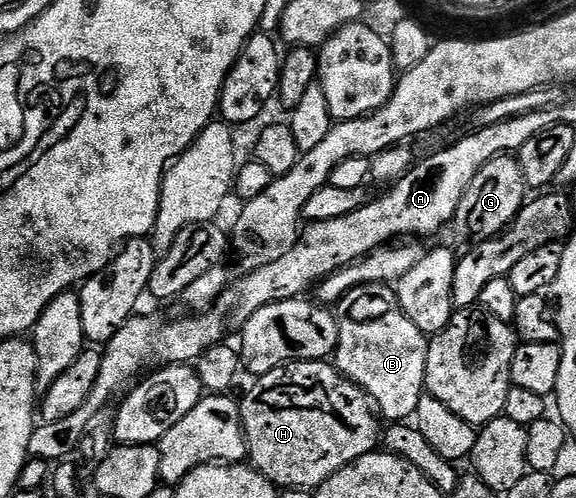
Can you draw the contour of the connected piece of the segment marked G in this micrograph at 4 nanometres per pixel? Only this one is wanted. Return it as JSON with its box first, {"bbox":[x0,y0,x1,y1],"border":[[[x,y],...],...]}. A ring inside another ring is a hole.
{"bbox":[452,155,528,244],"border":[[[507,155],[494,158],[476,174],[476,179],[472,180],[472,184],[461,198],[460,207],[457,208],[452,223],[453,229],[456,228],[468,242],[476,244],[495,238],[513,222],[525,205],[527,196],[528,187],[517,159]]]}

